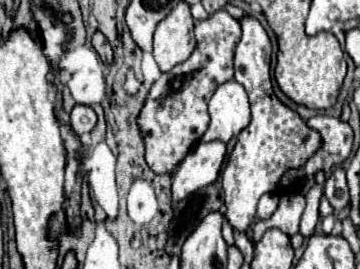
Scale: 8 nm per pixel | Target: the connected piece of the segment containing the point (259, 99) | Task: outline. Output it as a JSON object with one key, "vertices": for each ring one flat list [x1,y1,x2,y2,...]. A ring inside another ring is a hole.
{"vertices":[[251,16,241,20,243,38,235,50,235,80,245,88,251,102,251,122,241,130,233,152,223,168,225,220,237,232,247,232,255,222,257,202,263,194,289,194,293,186,283,186,281,178,287,170,303,168,305,160,321,146,317,130,309,128,297,112,277,100,271,84,271,40,265,28]]}

